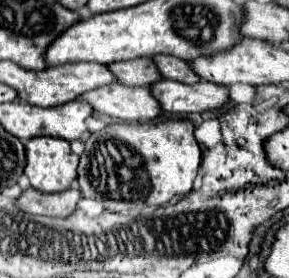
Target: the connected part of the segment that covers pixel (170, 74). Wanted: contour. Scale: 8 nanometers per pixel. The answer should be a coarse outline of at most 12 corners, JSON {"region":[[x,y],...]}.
{"region":[[153,58],[167,80],[197,84],[201,78],[189,62]]}

